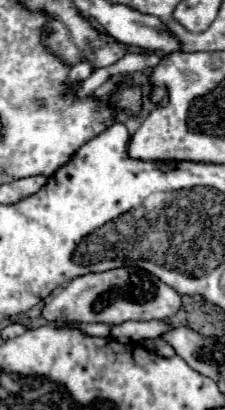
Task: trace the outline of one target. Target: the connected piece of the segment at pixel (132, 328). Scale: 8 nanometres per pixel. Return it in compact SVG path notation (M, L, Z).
M170 318L166 320L150 320L150 322L124 322L112 328L112 338L118 342L140 342L148 338L156 338L170 328Z

